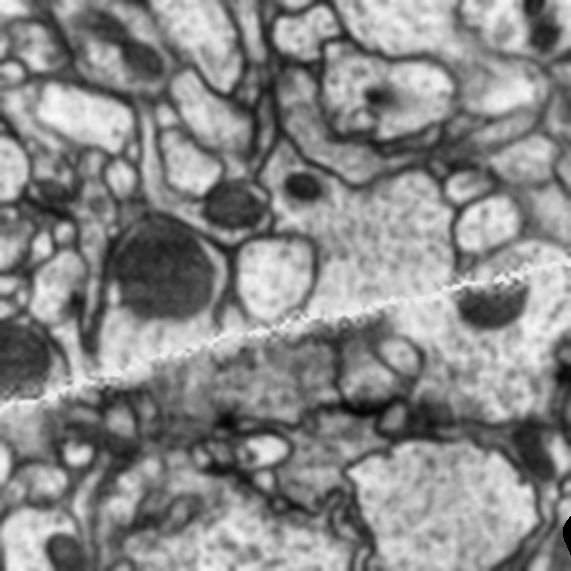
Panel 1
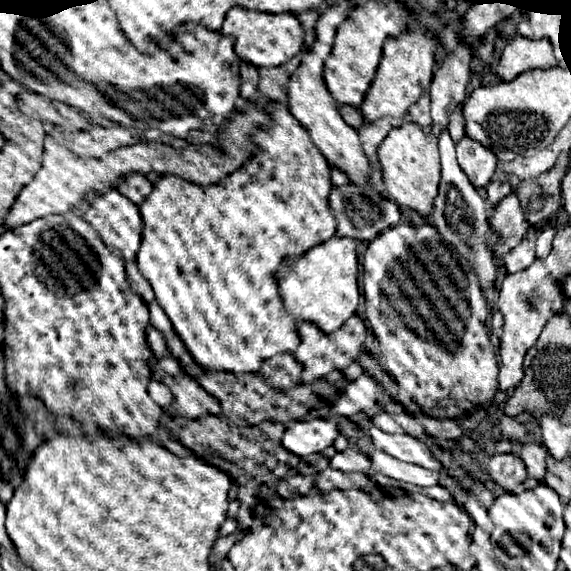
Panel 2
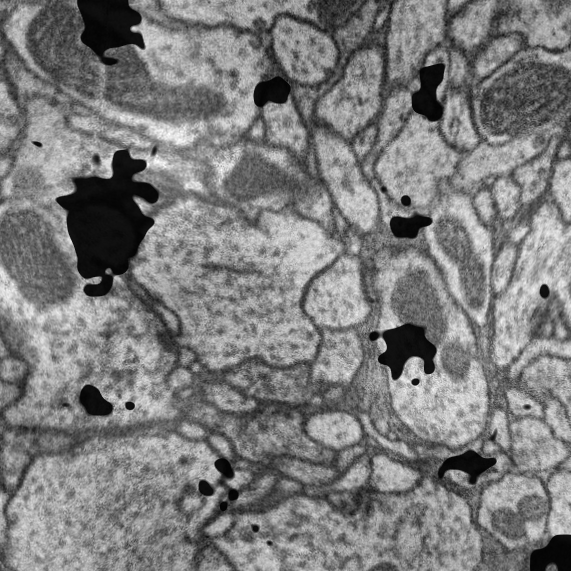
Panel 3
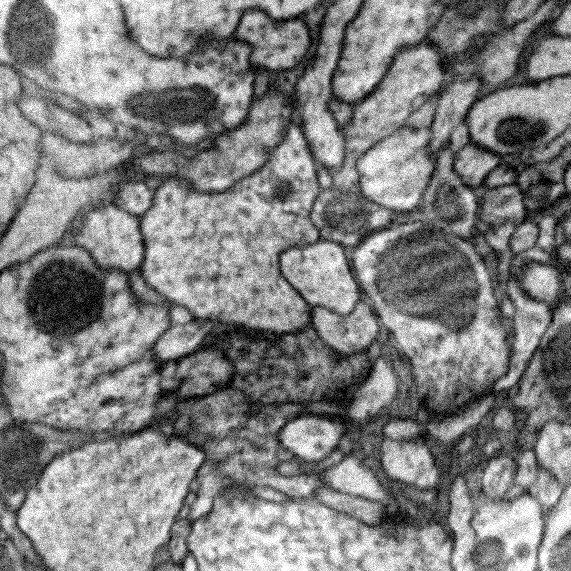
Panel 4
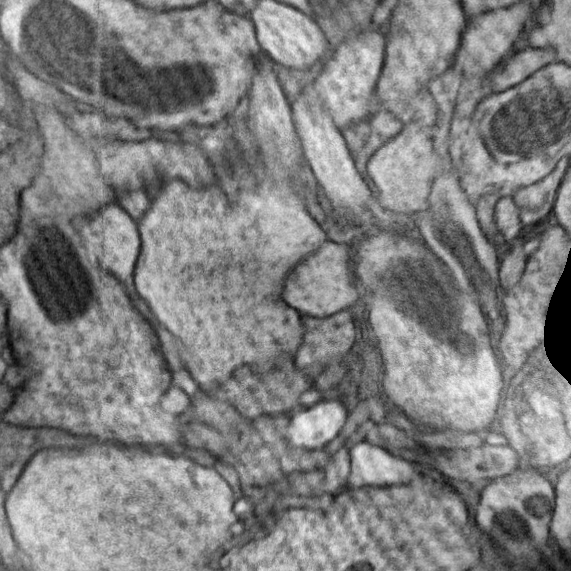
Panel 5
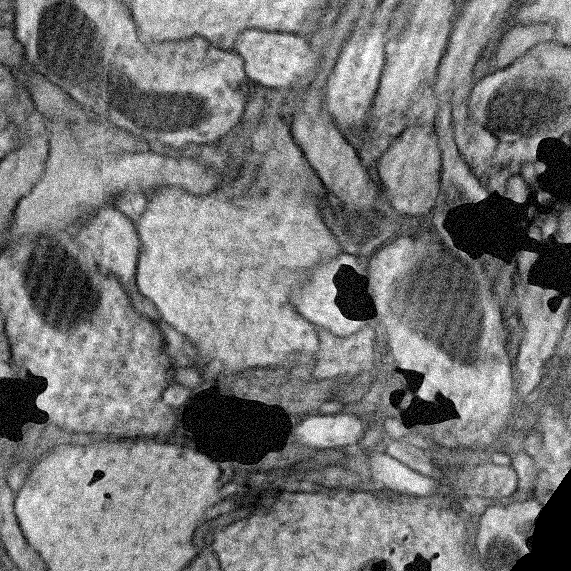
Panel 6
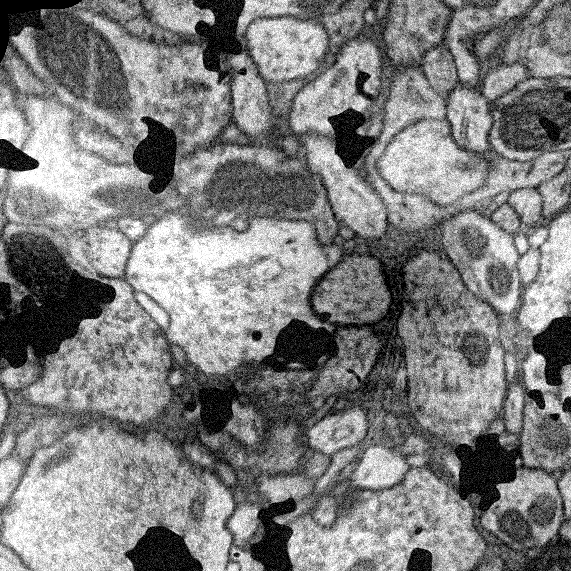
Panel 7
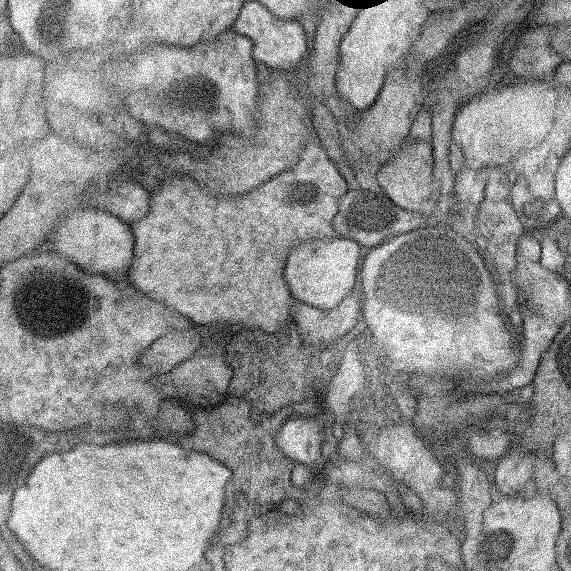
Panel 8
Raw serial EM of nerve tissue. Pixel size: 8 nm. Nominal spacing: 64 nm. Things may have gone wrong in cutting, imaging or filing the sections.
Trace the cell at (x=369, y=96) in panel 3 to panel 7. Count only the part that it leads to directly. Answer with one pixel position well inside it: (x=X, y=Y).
(x=336, y=102)

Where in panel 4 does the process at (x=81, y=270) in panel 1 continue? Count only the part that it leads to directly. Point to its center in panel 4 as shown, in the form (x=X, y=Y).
(x=541, y=281)

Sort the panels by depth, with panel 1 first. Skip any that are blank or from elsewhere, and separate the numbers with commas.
1, 8, 4, 2, 6, 5, 3, 7

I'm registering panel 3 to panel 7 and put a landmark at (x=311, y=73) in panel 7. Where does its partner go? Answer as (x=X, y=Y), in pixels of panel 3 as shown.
(x=327, y=84)

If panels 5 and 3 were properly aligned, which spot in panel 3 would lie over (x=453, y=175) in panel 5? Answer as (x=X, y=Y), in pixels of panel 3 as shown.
(x=451, y=162)

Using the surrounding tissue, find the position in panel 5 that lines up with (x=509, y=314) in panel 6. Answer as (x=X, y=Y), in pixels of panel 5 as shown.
(x=488, y=309)

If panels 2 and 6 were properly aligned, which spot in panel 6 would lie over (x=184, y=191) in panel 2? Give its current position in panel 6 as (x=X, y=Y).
(x=176, y=202)

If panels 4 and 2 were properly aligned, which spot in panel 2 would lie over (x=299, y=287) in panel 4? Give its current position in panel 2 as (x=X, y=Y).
(x=287, y=298)

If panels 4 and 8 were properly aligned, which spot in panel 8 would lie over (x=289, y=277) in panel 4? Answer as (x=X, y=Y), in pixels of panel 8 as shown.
(x=291, y=278)

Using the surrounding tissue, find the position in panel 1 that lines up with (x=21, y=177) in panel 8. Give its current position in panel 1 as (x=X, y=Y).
(x=558, y=166)

